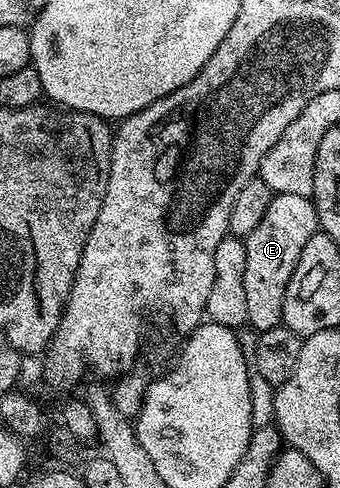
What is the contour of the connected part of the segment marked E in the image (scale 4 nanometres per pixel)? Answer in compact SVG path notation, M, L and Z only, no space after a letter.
M275 194L272 195L269 210L265 210L260 224L245 237L245 310L247 324L255 327L256 333L273 330L283 324L285 290L289 286L289 278L293 278L293 270L297 270L297 258L301 258L301 250L305 250L305 242L309 242L309 238L313 238L313 234L318 231L319 219L311 197Z

